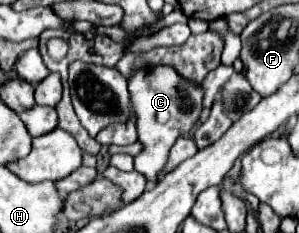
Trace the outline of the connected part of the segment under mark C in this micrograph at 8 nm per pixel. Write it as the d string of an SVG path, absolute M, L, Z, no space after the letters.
M152 66L144 72L142 70L134 72L130 82L128 82L128 90L130 90L130 100L132 100L132 106L136 110L136 118L138 118L136 120L138 142L142 144L142 152L134 158L134 168L142 176L146 176L146 180L158 180L158 176L164 172L170 148L176 142L176 138L190 132L192 126L198 122L198 116L202 112L202 90L200 90L200 86L186 84L186 80L182 76L178 76L176 70L170 66Z

